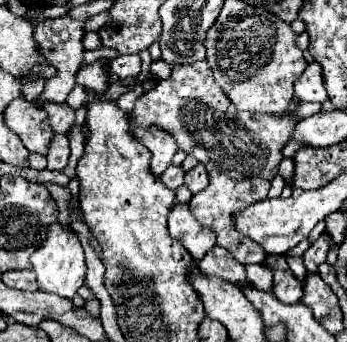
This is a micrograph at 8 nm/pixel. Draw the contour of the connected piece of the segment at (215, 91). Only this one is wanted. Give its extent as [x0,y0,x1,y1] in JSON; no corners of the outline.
[129,61,297,265]

